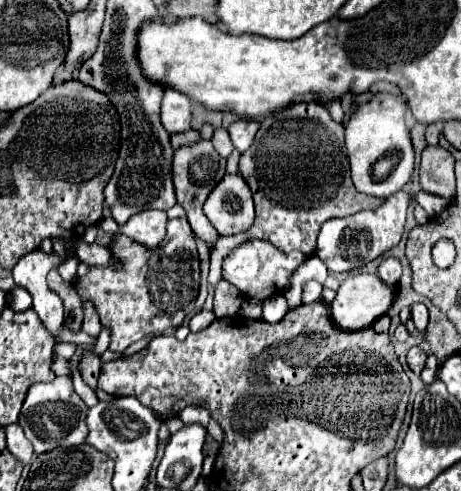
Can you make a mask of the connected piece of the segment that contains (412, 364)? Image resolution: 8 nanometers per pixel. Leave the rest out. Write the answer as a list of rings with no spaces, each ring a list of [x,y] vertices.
[[[414,346],[414,348],[408,350],[408,354],[406,354],[406,364],[408,364],[408,368],[410,368],[414,374],[420,374],[420,372],[422,372],[424,362],[426,362],[426,352],[424,352],[422,348]]]

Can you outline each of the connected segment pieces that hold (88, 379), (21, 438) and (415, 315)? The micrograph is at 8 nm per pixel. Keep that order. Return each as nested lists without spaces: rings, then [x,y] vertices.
[[[90,352],[84,354],[84,358],[82,358],[82,362],[80,363],[81,376],[86,384],[93,390],[97,389],[101,364],[100,357],[95,354],[90,354]]]
[[[18,424],[6,426],[6,442],[8,442],[8,450],[10,450],[18,460],[22,460],[24,464],[30,462],[30,458],[32,458],[32,444],[30,444],[30,440],[24,436],[21,426],[18,426]]]
[[[414,304],[412,306],[412,320],[414,320],[414,324],[416,324],[416,328],[420,332],[426,330],[426,326],[428,326],[428,310],[426,310],[424,304]]]

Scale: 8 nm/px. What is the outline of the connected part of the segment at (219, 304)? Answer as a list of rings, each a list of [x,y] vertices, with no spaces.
[[[222,280],[216,286],[216,294],[214,294],[214,314],[218,318],[222,316],[234,316],[238,312],[242,304],[242,296],[238,294],[238,290],[234,290],[234,286],[226,280]]]

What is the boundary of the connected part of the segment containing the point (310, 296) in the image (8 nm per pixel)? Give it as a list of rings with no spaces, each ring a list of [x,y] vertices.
[[[308,282],[308,284],[304,286],[302,302],[304,302],[304,304],[312,304],[312,302],[320,300],[320,296],[322,296],[322,286],[320,286],[318,282]]]

